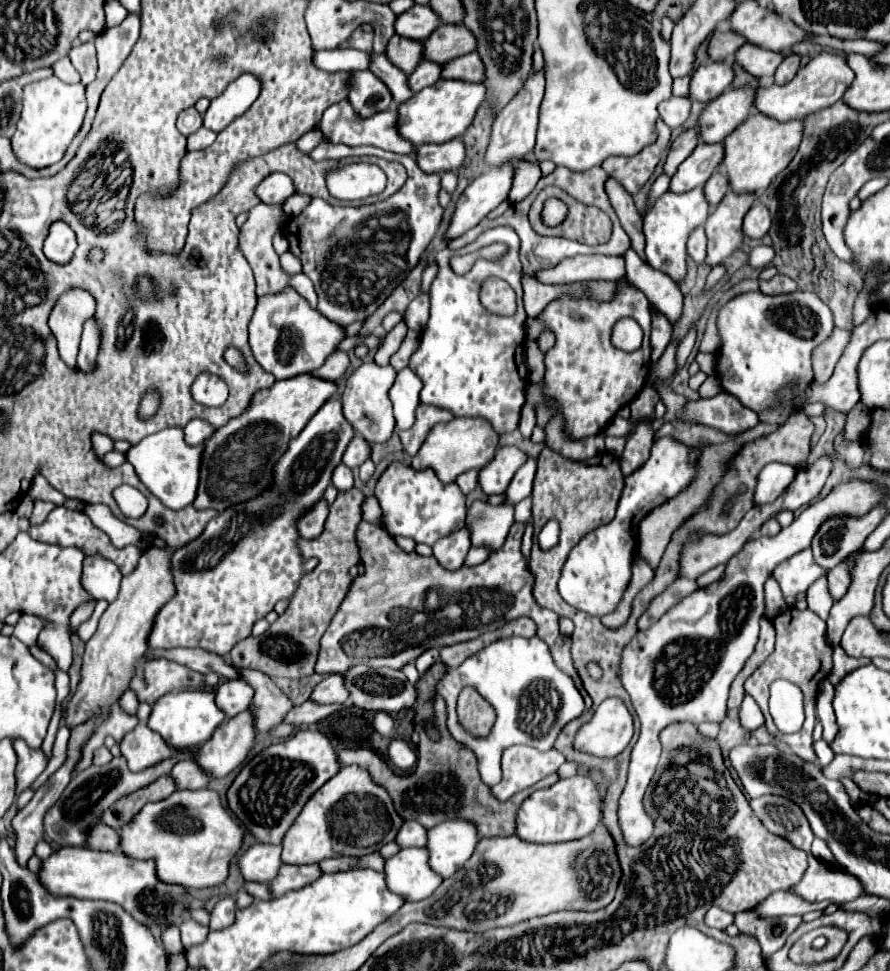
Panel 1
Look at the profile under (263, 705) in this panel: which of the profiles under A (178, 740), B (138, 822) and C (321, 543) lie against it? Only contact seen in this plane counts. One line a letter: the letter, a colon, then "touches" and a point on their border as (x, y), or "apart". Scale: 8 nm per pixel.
A: apart
B: apart
C: touches (259, 671)

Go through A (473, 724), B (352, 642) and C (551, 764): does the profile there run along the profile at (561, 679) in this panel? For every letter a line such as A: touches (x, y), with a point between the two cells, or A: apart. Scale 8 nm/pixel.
A: touches (485, 701)
B: touches (542, 640)
C: touches (514, 745)

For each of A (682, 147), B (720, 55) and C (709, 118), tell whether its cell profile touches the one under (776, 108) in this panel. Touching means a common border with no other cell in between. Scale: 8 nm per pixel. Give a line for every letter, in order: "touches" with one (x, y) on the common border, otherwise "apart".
A: apart
B: apart
C: touches (752, 99)

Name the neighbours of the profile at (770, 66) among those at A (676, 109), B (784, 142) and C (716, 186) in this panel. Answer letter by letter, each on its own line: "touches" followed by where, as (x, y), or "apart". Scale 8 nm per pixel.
A: apart
B: apart
C: apart

